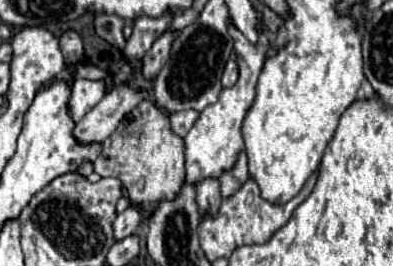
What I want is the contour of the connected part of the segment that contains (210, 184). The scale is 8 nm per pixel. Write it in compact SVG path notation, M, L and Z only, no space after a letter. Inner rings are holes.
M203 179L203 183L197 183L197 205L203 213L215 215L221 205L221 193L219 193L219 179Z

